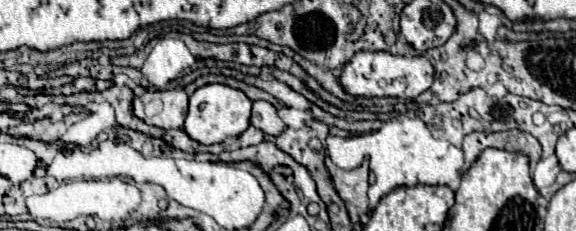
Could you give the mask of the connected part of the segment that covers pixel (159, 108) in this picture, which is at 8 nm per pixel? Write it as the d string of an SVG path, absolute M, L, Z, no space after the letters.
M182 88L172 90L144 90L144 94L134 96L134 116L144 120L150 126L158 126L164 130L182 128L186 110L188 110L188 94Z

